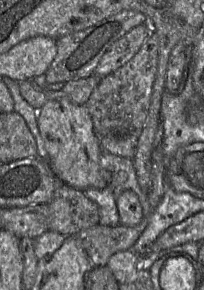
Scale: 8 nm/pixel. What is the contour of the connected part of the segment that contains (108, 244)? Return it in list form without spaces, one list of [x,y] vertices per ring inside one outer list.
[[[147,217],[134,227],[109,227],[97,224],[80,231],[76,236],[91,264],[96,268],[106,266],[113,254],[131,250],[146,225]]]

